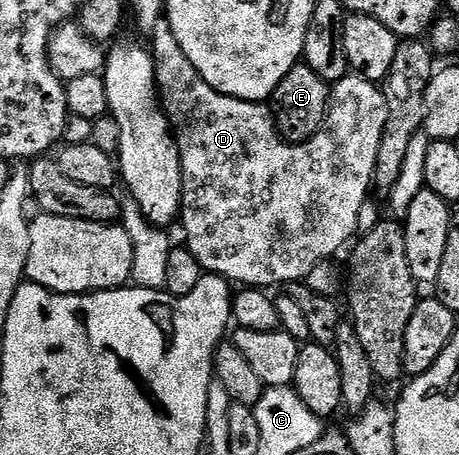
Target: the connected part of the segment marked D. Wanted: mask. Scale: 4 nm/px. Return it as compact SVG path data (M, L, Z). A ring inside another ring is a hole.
M162 23L150 34L150 52L156 58L156 87L160 95L160 104L164 106L164 114L168 116L169 126L175 136L176 146L180 152L180 166L182 167L182 203L180 204L179 220L184 221L184 237L186 247L198 259L205 274L223 277L229 283L235 283L240 287L272 287L268 285L281 285L287 287L293 283L303 282L308 278L314 267L335 258L334 255L347 243L357 236L356 224L358 223L358 211L362 211L364 202L369 200L376 175L376 160L378 159L378 147L382 143L382 135L386 131L386 119L388 118L388 104L384 98L384 90L377 82L368 81L364 77L349 75L335 82L330 89L328 102L328 118L325 119L322 128L313 135L309 141L289 143L283 140L276 131L276 121L272 118L271 108L267 104L255 101L243 101L230 95L222 95L186 59L186 51L178 47L178 39L174 39L174 31L166 23Z

